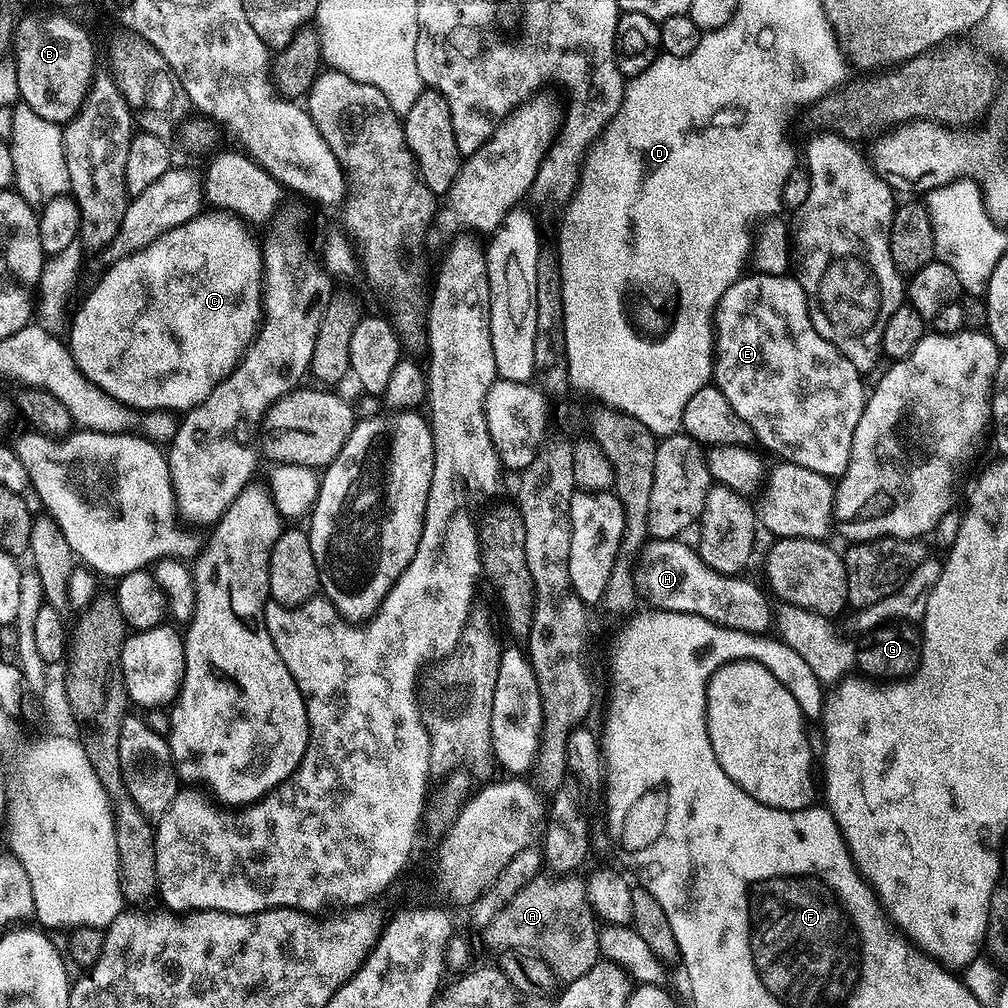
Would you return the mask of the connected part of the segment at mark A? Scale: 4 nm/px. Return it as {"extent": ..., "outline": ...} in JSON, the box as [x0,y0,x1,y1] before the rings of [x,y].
{"extent":[482,874,601,982],"outline":[[[541,874],[531,880],[483,929],[482,936],[493,950],[536,948],[548,968],[561,982],[577,980],[601,959],[598,917],[588,901],[588,886],[576,874]]]}

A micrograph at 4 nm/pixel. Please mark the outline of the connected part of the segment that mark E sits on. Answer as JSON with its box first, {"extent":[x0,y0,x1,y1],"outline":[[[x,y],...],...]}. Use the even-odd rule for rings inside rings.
{"extent":[714,275,865,478],"outline":[[[741,275],[716,304],[714,317],[715,387],[726,394],[734,414],[750,426],[753,437],[781,461],[806,466],[829,478],[843,476],[850,462],[854,430],[864,413],[865,377],[818,330],[814,330],[808,299],[795,275]]]}

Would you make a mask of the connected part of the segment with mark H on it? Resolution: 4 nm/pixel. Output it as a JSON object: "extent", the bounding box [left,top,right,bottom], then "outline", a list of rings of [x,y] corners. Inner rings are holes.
{"extent":[634,539,774,634],"outline":[[[683,539],[654,540],[640,549],[634,568],[636,590],[649,600],[653,609],[661,612],[681,612],[706,618],[723,628],[764,634],[773,627],[774,608],[768,605],[769,595],[756,584],[739,575],[724,575],[708,568],[700,553]]]}

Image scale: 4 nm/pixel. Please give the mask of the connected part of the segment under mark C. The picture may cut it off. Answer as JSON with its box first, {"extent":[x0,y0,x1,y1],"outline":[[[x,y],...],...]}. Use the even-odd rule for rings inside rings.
{"extent":[66,214,264,414],"outline":[[[201,214],[195,216],[190,222],[178,226],[169,232],[163,232],[150,246],[138,250],[129,256],[123,256],[120,260],[109,263],[108,273],[92,288],[92,293],[84,300],[80,309],[75,309],[70,320],[70,327],[66,332],[66,345],[81,371],[96,387],[116,399],[120,403],[135,410],[168,409],[175,414],[198,406],[227,378],[244,357],[245,350],[252,344],[257,331],[262,323],[262,285],[264,282],[264,257],[258,240],[248,233],[249,225],[245,221],[231,214]]]}

